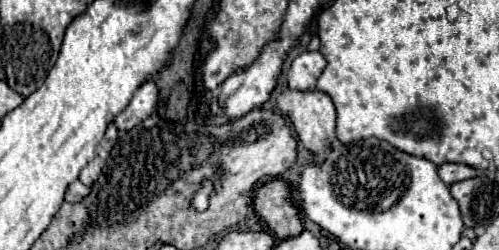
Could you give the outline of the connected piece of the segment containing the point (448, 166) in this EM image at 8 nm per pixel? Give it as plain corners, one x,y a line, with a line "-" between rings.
444,163
438,167
438,175
446,185
452,185
456,181
464,181
470,177
476,177
478,171
468,165
458,165
458,163

